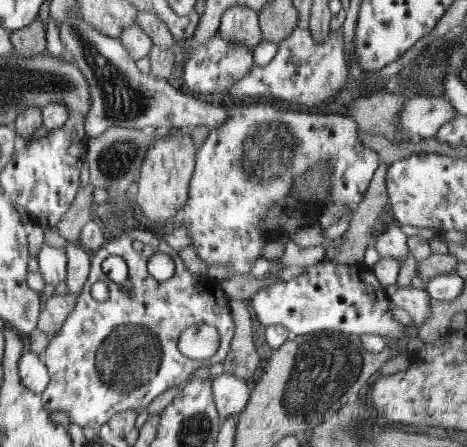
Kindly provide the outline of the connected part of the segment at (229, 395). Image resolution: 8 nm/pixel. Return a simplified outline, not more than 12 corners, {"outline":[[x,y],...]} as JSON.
{"outline":[[228,373],[211,383],[222,423],[249,402],[251,385]]}

